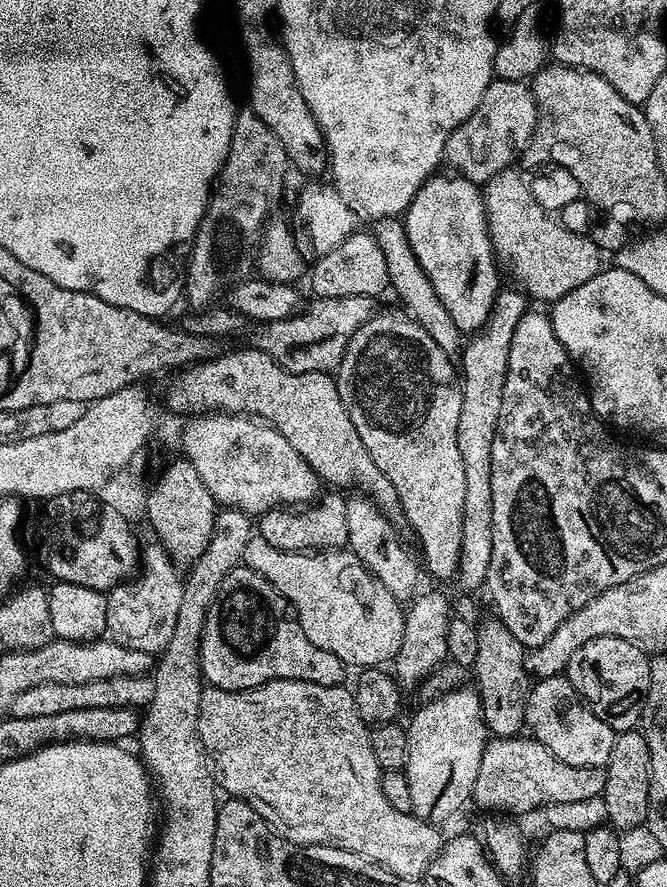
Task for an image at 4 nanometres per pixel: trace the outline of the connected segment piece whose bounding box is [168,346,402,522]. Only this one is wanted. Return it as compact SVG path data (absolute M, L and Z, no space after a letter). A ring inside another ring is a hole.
M255 346L240 348L237 352L228 352L225 356L219 354L211 358L193 363L187 370L181 371L180 376L172 384L168 392L168 404L176 412L188 412L187 414L211 414L214 412L231 412L233 414L247 414L265 424L271 424L298 450L298 454L311 466L325 485L336 490L344 488L361 488L367 499L373 500L382 510L382 514L389 520L396 522L401 519L402 513L398 494L374 466L374 458L366 454L366 446L362 446L362 438L358 438L358 430L354 430L354 422L350 422L350 414L346 414L346 406L342 406L342 398L338 398L336 381L327 372L307 372L306 374L294 374L287 372L282 366L278 366L266 353Z

